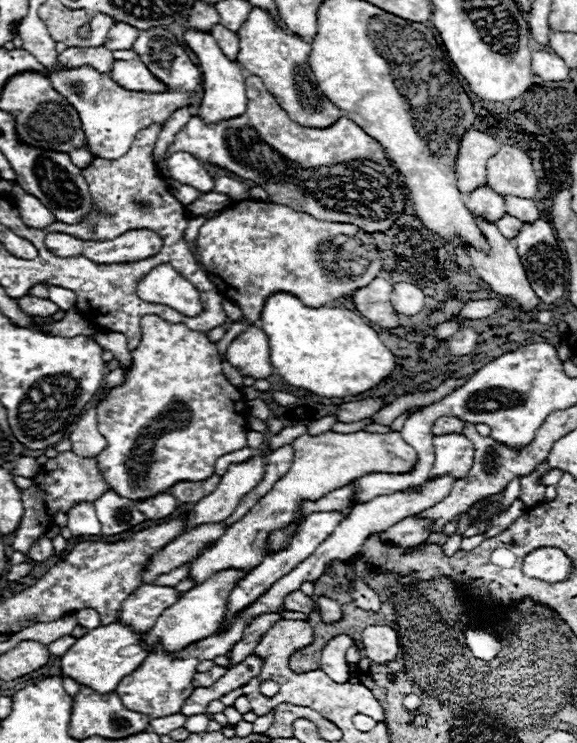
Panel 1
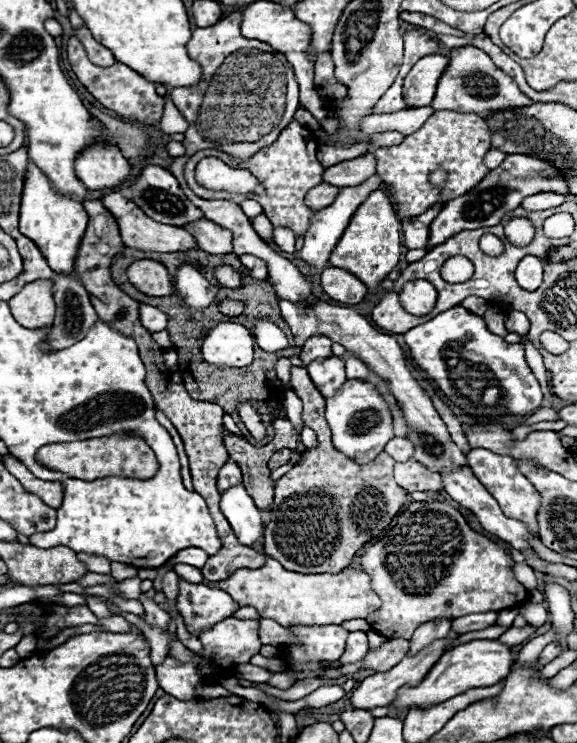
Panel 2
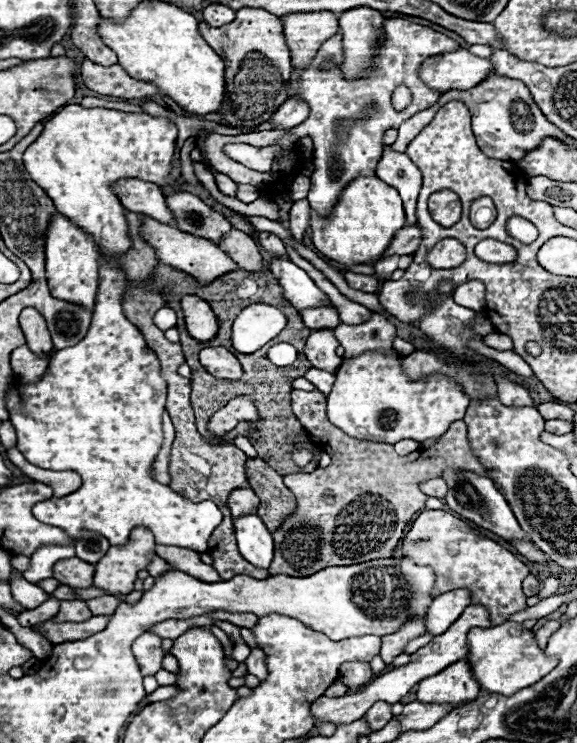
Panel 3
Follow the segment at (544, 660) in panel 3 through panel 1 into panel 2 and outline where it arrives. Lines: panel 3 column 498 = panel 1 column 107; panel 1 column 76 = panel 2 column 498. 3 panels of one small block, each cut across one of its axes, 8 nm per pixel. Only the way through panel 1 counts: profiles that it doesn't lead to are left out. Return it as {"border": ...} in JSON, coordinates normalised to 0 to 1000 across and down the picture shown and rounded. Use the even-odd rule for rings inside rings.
{"border":[[[818,861],[818,864],[797,867],[790,872],[780,872],[759,888],[759,894],[752,894],[752,899],[742,904],[742,910],[724,923],[693,926],[679,950],[686,950],[690,956],[714,953],[714,950],[742,953],[742,950],[752,950],[759,945],[780,942],[780,939],[787,939],[815,926],[863,921],[867,915],[873,915],[884,907],[887,894],[891,894],[887,875],[884,875],[884,869],[870,867],[867,861]]]}

